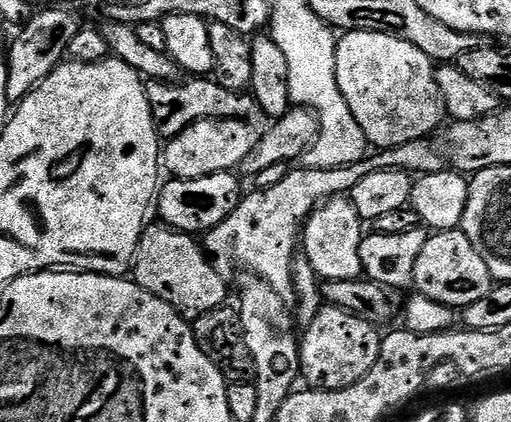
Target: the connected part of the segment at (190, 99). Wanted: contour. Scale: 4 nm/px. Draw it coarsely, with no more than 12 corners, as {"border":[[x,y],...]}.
{"border":[[212,78],[147,85],[152,120],[171,138],[199,120],[238,120],[251,95]]}

